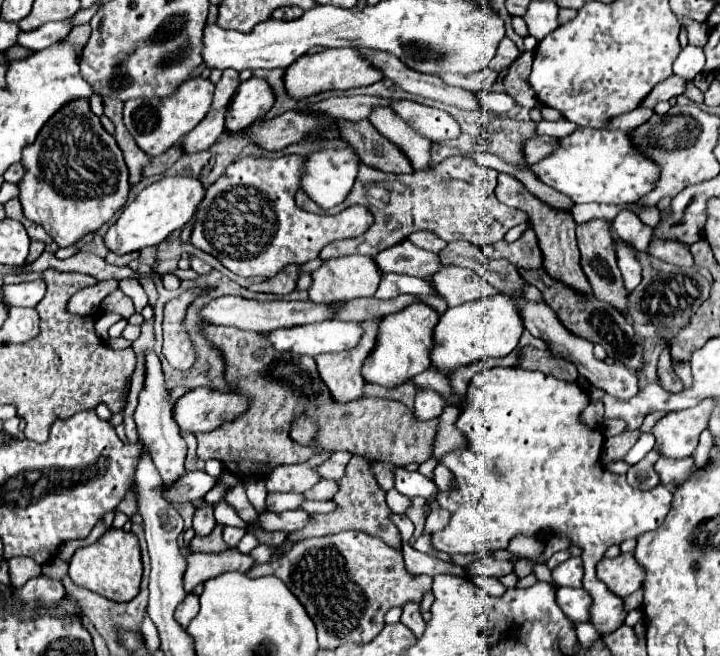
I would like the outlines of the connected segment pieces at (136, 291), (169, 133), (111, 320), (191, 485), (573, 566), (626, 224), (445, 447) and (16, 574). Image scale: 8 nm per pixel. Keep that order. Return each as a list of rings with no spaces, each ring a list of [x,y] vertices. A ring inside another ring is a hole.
[[[136,279],[120,281],[120,289],[122,289],[124,295],[128,295],[134,301],[135,312],[141,313],[144,307],[148,305],[148,297],[146,297],[142,285]]]
[[[192,77],[184,81],[176,93],[162,99],[130,99],[124,103],[124,125],[136,139],[138,147],[148,153],[150,157],[156,157],[164,153],[168,147],[178,143],[186,133],[190,133],[210,111],[212,105],[212,93],[214,85],[208,79]]]
[[[106,312],[101,315],[95,325],[95,332],[103,341],[109,338],[108,329],[114,324],[120,321],[122,318],[119,314],[113,312]]]
[[[188,471],[170,489],[164,487],[164,495],[166,501],[170,503],[186,503],[202,499],[212,487],[214,487],[214,477],[210,477],[206,471]]]
[[[570,557],[552,571],[552,579],[556,581],[556,585],[566,585],[566,587],[582,587],[582,575],[584,567],[580,557]]]
[[[624,209],[616,215],[616,219],[612,221],[614,231],[618,233],[618,237],[628,237],[628,241],[632,241],[640,253],[648,253],[648,245],[650,245],[650,237],[652,237],[652,227],[644,225],[636,213]]]
[[[444,407],[444,413],[440,415],[440,429],[438,429],[436,443],[434,443],[434,457],[438,461],[440,461],[440,457],[444,457],[450,451],[466,449],[466,439],[456,429],[458,415],[460,415],[460,411],[454,407]]]
[[[14,557],[14,559],[8,559],[8,563],[10,563],[10,577],[14,587],[22,587],[28,579],[40,575],[40,565],[34,559]]]

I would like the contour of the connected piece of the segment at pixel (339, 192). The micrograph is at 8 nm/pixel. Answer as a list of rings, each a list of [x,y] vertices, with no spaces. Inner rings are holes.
[[[346,147],[346,149],[320,149],[314,153],[308,153],[304,157],[304,173],[300,179],[300,189],[318,207],[330,209],[348,197],[348,193],[356,181],[356,175],[358,175],[358,165],[360,165],[360,157],[350,147]]]

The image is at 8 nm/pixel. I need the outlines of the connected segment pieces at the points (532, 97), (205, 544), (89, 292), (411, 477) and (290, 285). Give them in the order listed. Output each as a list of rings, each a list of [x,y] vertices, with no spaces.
[[[524,51],[522,57],[518,57],[518,61],[514,61],[514,65],[510,65],[508,75],[504,77],[506,93],[518,105],[522,105],[526,109],[532,109],[532,107],[538,105],[536,93],[534,93],[534,89],[530,87],[530,81],[528,81],[528,75],[530,75],[530,69],[532,69],[532,59],[534,59],[534,55]]]
[[[218,525],[208,537],[202,539],[192,539],[192,551],[202,551],[202,553],[218,553],[225,549],[225,542],[222,541],[222,527]]]
[[[100,281],[94,287],[86,287],[82,291],[78,291],[76,295],[70,297],[68,301],[68,313],[76,313],[76,315],[90,316],[95,314],[100,303],[104,301],[104,297],[108,297],[112,293],[112,289],[119,287],[118,281]]]
[[[396,469],[394,471],[394,483],[396,491],[400,491],[406,497],[424,497],[424,499],[434,499],[438,495],[436,485],[426,479],[422,473],[406,471],[406,469]]]
[[[288,265],[284,271],[280,271],[276,277],[266,279],[262,283],[254,283],[248,289],[254,293],[276,293],[276,295],[286,295],[296,289],[296,279],[298,279],[298,265]]]

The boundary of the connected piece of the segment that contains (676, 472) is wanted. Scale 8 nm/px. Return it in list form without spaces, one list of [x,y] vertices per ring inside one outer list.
[[[660,457],[654,463],[654,469],[656,469],[662,485],[678,487],[682,481],[692,477],[692,465],[694,465],[692,457],[686,457],[686,459],[666,459],[666,457]]]

